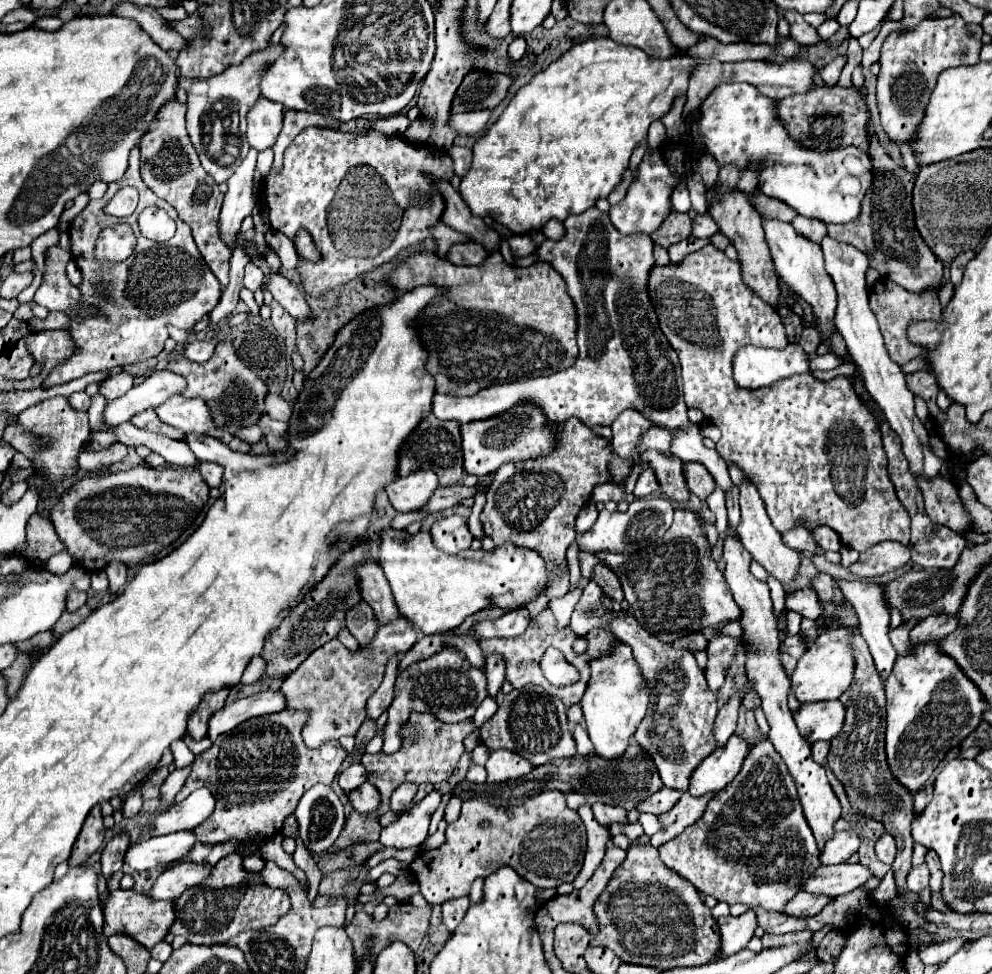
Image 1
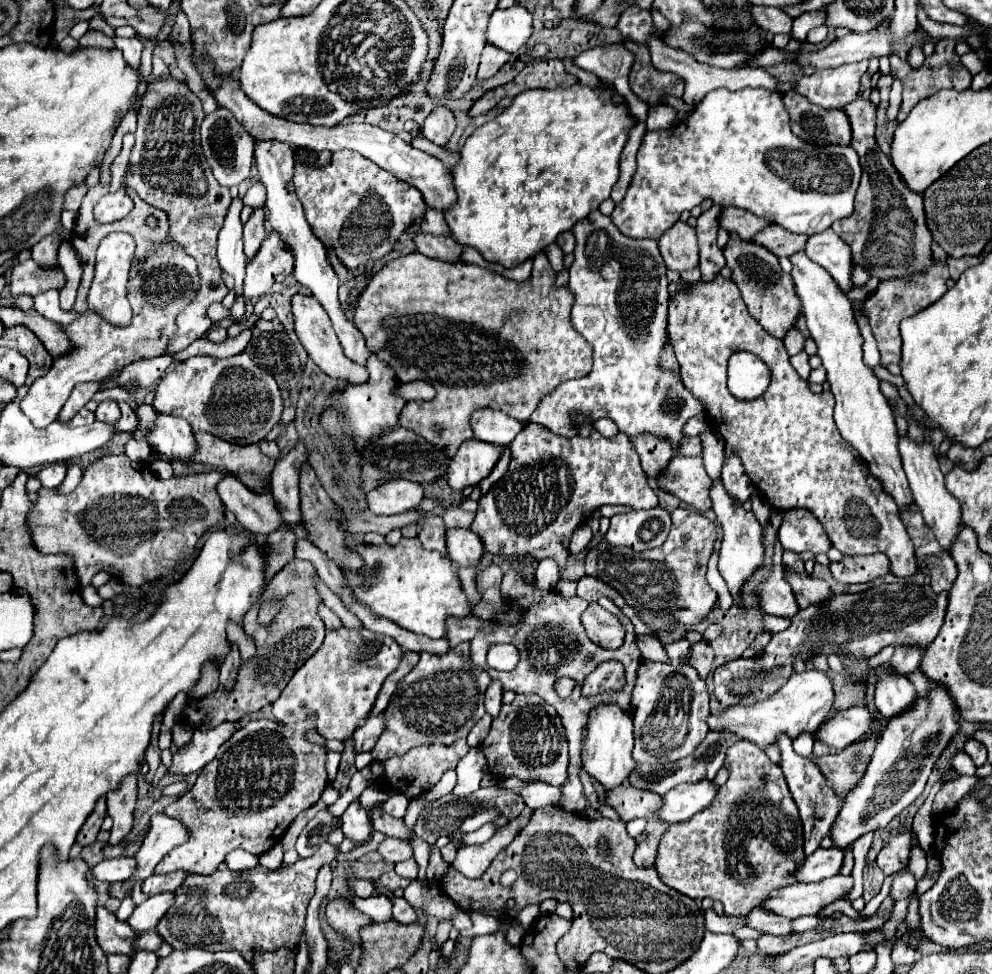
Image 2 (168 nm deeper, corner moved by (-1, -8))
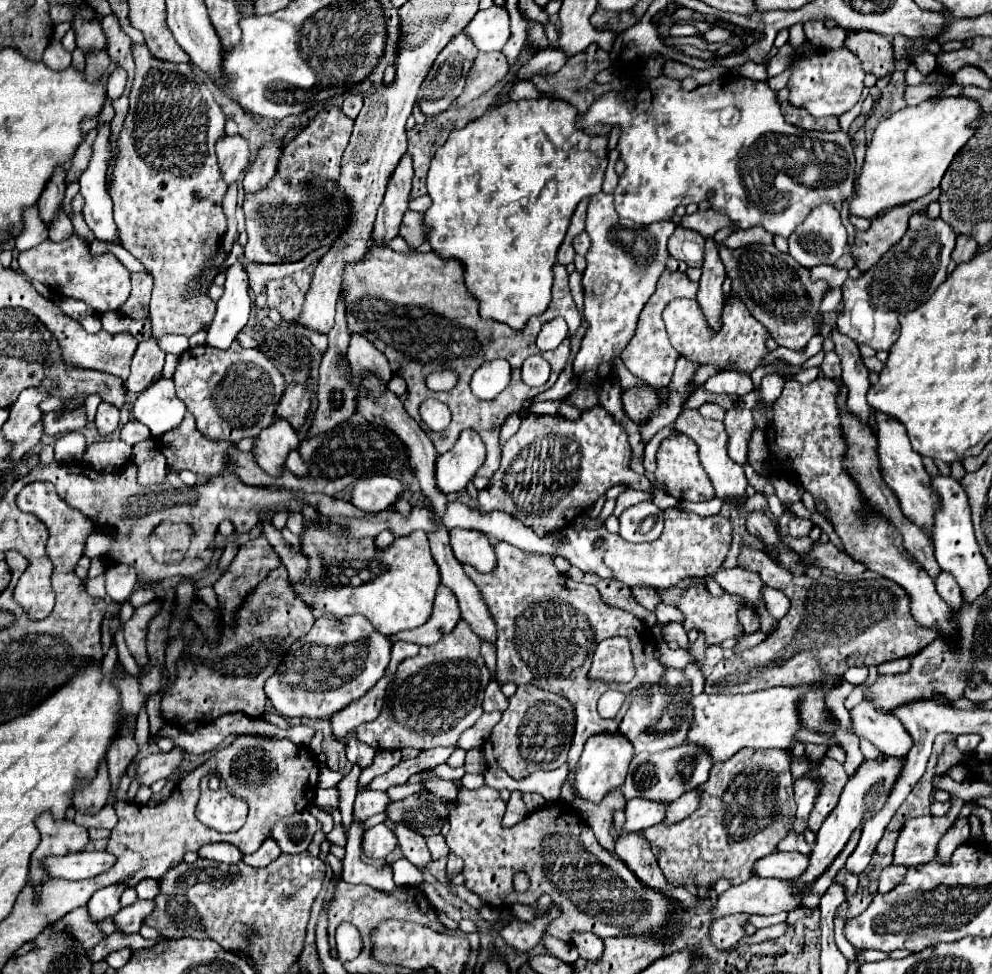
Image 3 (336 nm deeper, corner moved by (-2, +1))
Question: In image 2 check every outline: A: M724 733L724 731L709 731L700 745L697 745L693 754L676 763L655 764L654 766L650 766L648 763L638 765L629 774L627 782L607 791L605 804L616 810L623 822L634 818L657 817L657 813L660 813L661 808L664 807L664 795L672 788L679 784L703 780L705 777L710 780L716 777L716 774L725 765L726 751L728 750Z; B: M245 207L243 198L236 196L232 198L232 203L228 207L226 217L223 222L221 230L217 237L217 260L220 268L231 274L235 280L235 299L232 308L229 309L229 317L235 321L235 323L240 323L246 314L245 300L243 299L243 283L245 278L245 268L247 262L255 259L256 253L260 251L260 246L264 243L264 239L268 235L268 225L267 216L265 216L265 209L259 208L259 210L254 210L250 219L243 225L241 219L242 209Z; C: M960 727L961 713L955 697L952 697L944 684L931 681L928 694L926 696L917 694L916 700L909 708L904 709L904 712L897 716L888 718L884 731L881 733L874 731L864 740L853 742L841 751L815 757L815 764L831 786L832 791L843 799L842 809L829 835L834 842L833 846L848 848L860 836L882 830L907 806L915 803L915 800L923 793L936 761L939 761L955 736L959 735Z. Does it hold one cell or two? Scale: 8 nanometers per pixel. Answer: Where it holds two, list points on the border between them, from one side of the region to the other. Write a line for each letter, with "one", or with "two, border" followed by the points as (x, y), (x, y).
A: two, border (627, 782), (633, 787), (653, 791), (663, 797)
B: two, border (243, 225), (242, 251), (247, 261)
C: two, border (880, 733), (862, 778), (845, 799)

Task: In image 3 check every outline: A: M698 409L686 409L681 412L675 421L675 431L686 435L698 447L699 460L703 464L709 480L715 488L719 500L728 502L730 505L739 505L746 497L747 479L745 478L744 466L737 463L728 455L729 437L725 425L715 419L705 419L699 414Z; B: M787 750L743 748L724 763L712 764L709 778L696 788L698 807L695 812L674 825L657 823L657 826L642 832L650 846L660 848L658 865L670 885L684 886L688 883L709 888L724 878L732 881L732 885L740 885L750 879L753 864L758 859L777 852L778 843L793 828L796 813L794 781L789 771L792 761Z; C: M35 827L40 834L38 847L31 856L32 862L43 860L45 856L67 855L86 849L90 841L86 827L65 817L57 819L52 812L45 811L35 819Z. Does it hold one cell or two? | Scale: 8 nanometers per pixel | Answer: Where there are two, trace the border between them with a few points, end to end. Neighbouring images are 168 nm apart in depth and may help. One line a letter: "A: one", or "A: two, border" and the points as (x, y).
A: one
B: one
C: one

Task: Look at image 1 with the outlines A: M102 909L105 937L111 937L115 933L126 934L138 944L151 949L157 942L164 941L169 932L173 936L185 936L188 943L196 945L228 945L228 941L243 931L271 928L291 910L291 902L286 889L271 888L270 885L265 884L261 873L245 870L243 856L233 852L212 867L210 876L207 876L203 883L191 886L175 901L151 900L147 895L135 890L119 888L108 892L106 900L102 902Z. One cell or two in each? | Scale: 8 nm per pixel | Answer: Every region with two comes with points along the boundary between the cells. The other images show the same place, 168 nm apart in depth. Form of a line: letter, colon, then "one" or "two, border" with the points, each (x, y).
A: two, border (173, 901), (174, 919), (170, 926), (170, 931)

